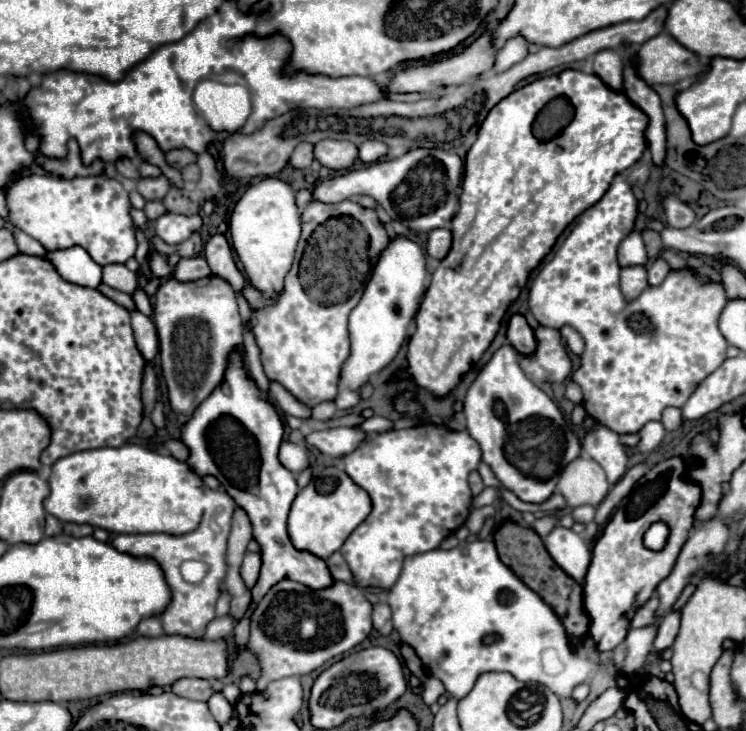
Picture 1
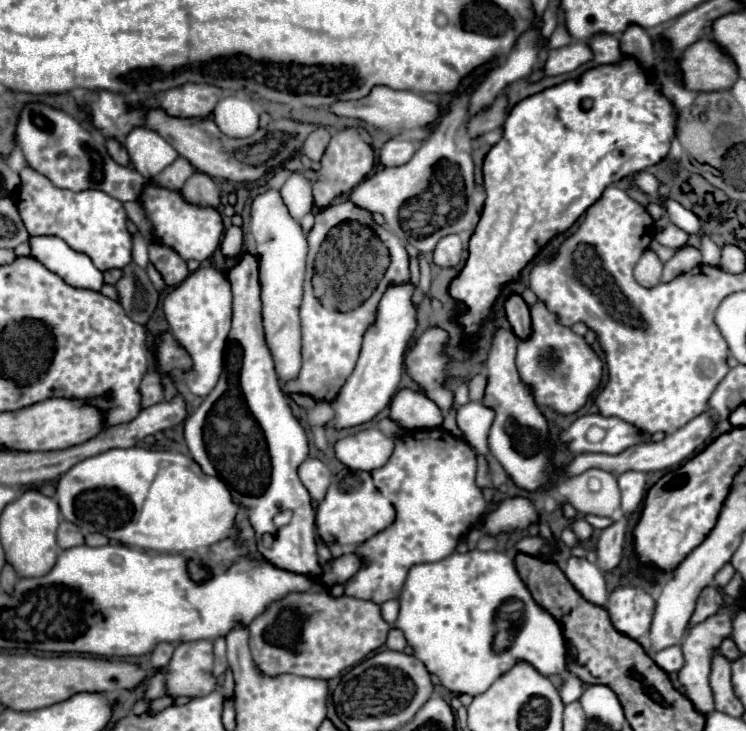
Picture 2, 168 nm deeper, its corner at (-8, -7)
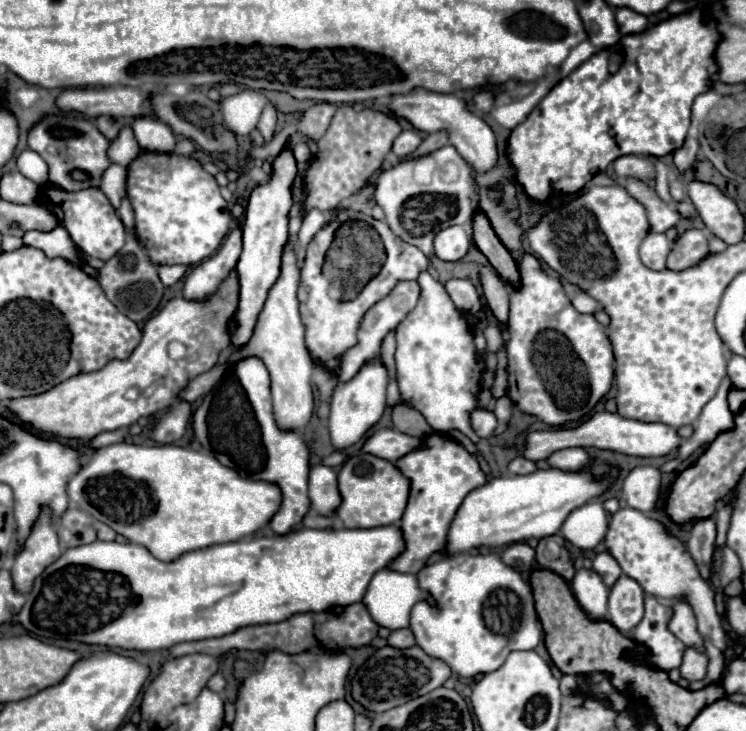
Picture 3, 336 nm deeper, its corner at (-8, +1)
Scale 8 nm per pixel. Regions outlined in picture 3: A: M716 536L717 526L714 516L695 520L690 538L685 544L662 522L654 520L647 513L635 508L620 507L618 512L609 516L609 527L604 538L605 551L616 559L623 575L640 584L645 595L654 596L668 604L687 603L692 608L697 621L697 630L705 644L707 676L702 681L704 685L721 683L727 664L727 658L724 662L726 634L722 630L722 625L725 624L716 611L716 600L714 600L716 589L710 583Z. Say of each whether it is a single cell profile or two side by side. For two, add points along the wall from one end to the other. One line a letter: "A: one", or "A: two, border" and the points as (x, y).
A: two, border (686, 544), (686, 549), (693, 559), (697, 570), (709, 581)

